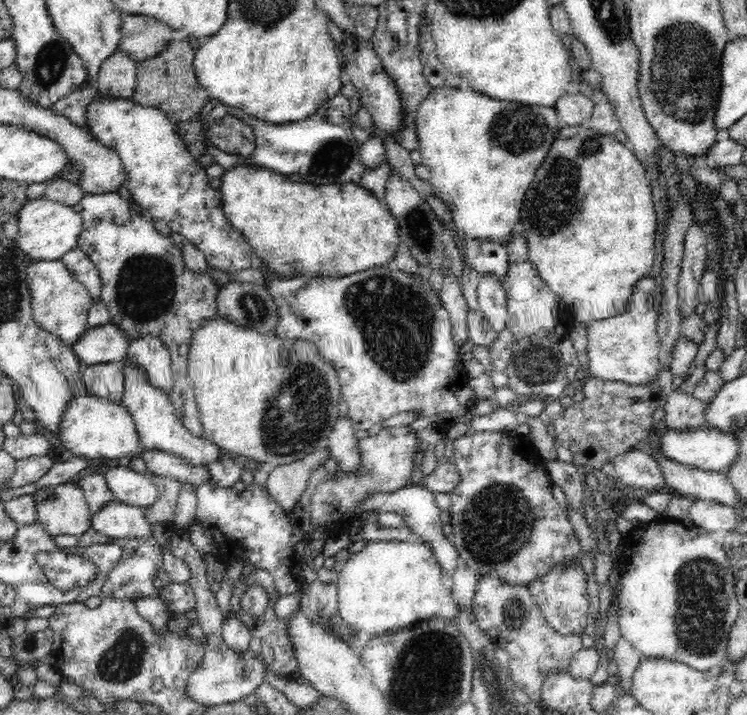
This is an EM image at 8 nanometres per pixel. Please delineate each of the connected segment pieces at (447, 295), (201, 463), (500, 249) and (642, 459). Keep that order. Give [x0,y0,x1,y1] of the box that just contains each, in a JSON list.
[[442,274,470,348],[120,356,232,468],[465,239,509,281],[613,449,667,491]]

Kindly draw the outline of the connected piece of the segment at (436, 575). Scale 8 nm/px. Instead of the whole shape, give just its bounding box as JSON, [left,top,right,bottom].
[336,539,458,638]

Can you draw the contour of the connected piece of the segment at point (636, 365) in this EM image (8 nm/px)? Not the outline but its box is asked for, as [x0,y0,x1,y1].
[584,275,659,386]

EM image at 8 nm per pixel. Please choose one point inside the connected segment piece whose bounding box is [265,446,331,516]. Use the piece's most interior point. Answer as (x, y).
(286, 483)

